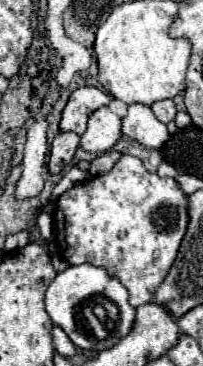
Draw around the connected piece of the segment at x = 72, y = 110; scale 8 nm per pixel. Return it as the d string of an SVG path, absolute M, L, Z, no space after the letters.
M82 86L82 88L74 90L72 96L68 98L64 112L62 112L60 130L82 134L86 130L88 116L94 110L110 104L110 100L114 100L114 98L108 92L104 92L102 88L96 88L96 86Z

